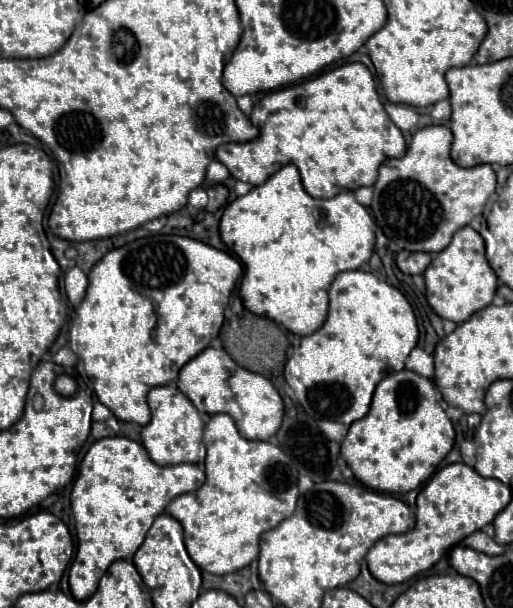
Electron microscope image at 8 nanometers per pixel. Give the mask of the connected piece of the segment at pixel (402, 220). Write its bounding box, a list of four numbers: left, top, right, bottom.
[373,126,495,252]

